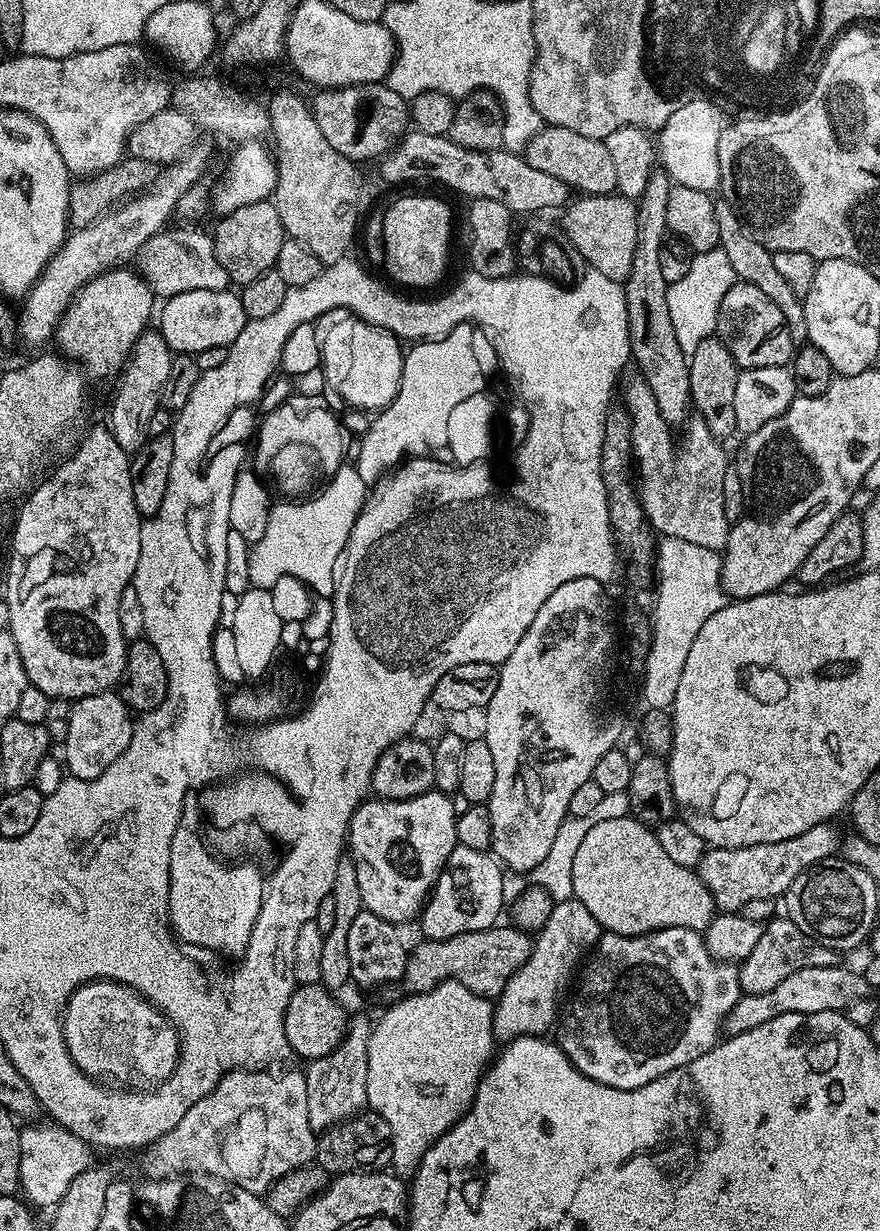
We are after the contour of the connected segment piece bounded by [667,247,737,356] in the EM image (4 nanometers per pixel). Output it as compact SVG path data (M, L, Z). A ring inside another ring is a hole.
M718 247L693 255L689 273L681 281L669 285L667 306L670 322L674 327L674 334L678 337L678 344L685 355L692 355L699 343L715 333L718 308L721 306L722 298L726 296L726 292L734 283L737 283L737 279L730 258ZM696 304L704 304L704 320L696 320L696 312L700 312ZM688 320L696 320L696 324L688 324Z

